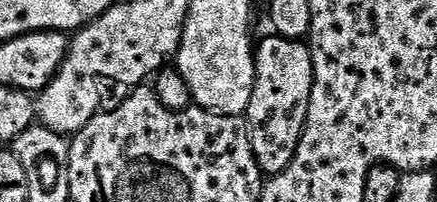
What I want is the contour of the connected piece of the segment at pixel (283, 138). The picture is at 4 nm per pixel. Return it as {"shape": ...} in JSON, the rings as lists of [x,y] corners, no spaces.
{"shape":[[[270,36],[254,47],[255,83],[245,115],[247,133],[251,135],[253,156],[264,175],[283,174],[293,160],[307,123],[309,100],[315,83],[311,47],[297,38]]]}

